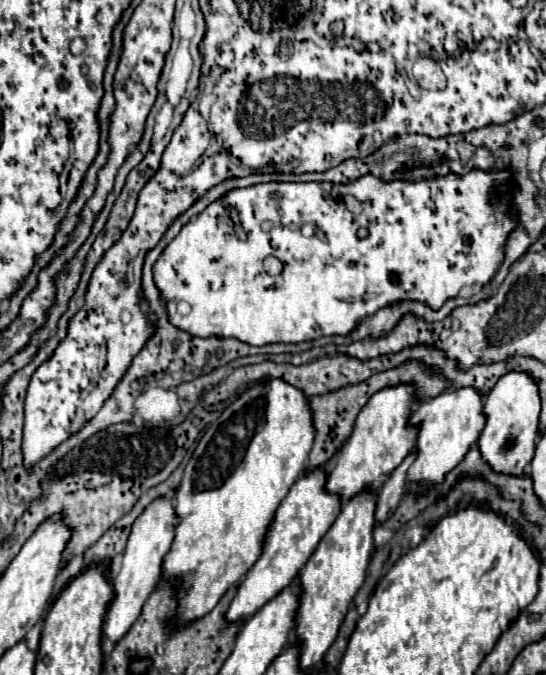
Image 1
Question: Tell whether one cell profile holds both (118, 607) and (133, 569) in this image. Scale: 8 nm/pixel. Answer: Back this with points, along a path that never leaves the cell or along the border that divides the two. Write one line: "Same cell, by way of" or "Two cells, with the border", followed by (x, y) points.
Same cell, by way of (135, 583)

